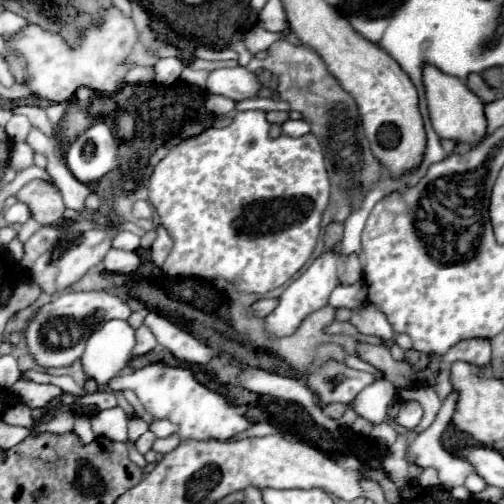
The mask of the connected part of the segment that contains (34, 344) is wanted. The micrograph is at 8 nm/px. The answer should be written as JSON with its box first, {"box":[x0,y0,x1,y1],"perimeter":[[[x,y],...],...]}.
{"box":[24,290,130,368],"perimeter":[[[104,290],[92,292],[62,292],[52,302],[40,306],[24,330],[26,348],[32,360],[42,368],[66,368],[72,366],[84,352],[84,334],[94,330],[106,320],[130,316],[130,308],[116,296]]]}

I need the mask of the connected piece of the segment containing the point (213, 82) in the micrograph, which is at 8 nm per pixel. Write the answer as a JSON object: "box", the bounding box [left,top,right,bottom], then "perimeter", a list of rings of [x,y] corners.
{"box":[206,66,260,102],"perimeter":[[[236,66],[236,68],[220,68],[212,70],[206,80],[208,94],[220,94],[234,102],[252,98],[260,88],[260,82],[254,72]]]}

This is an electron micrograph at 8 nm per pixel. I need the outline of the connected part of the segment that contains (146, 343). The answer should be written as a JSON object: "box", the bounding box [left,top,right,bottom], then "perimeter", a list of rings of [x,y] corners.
{"box":[134,324,158,356],"perimeter":[[[144,324],[136,330],[136,338],[138,338],[138,344],[134,348],[134,356],[140,356],[140,354],[146,354],[150,350],[154,350],[158,346],[154,334],[150,332],[150,328],[146,328]]]}

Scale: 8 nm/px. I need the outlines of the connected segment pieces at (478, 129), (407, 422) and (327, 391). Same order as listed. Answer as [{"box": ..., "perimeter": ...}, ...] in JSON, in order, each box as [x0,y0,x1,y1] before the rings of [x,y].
[{"box":[422,64,486,146],"perimeter":[[[426,64],[422,68],[422,84],[426,92],[430,122],[440,138],[450,138],[454,142],[462,142],[468,146],[474,146],[484,138],[484,132],[486,132],[484,104],[476,94],[472,94],[472,90],[460,78],[448,76],[440,72],[436,66]]]},{"box":[392,400,422,428],"perimeter":[[[408,400],[404,404],[400,404],[400,412],[396,418],[392,418],[396,424],[404,426],[404,428],[414,428],[418,426],[418,422],[422,420],[422,408],[418,402]]]},{"box":[306,360,370,404],"perimeter":[[[330,360],[316,372],[306,374],[306,382],[314,392],[320,394],[322,402],[344,402],[348,404],[362,388],[370,384],[370,374],[352,370],[342,362]]]}]

